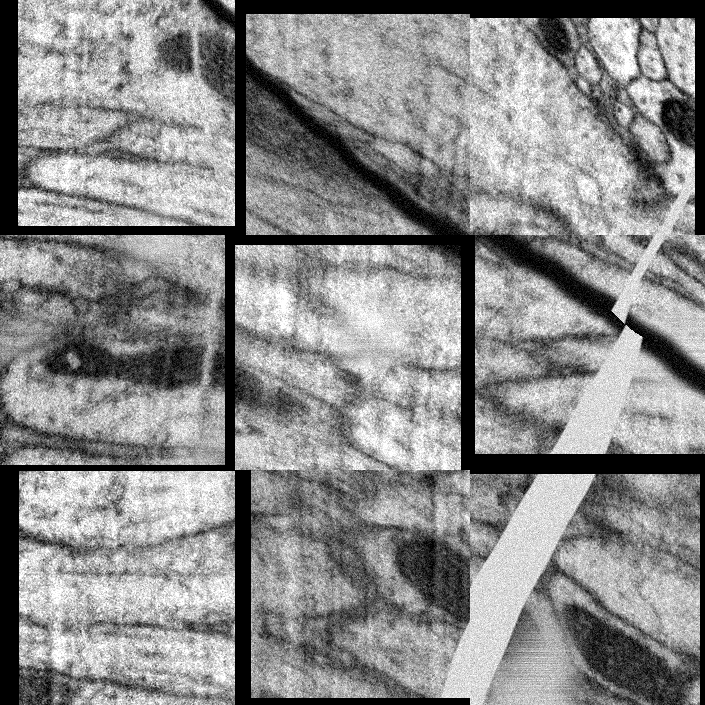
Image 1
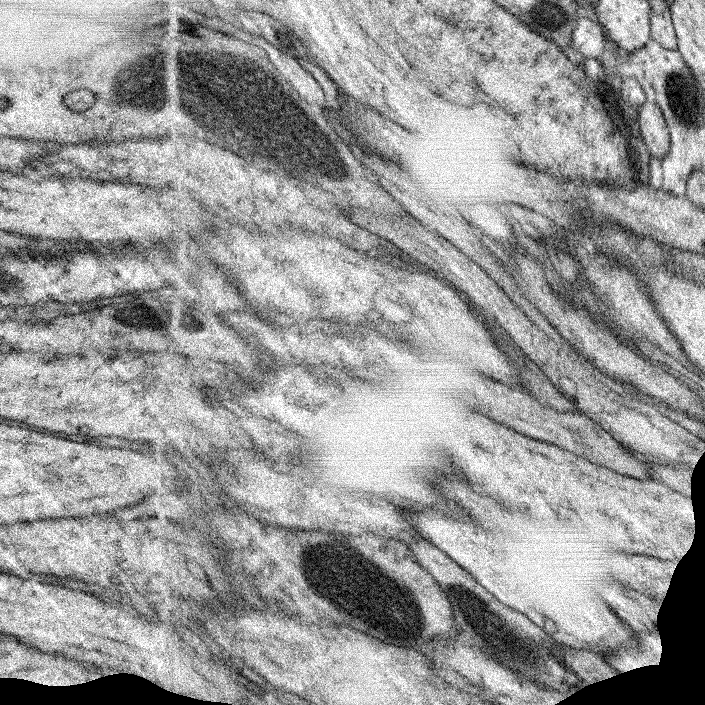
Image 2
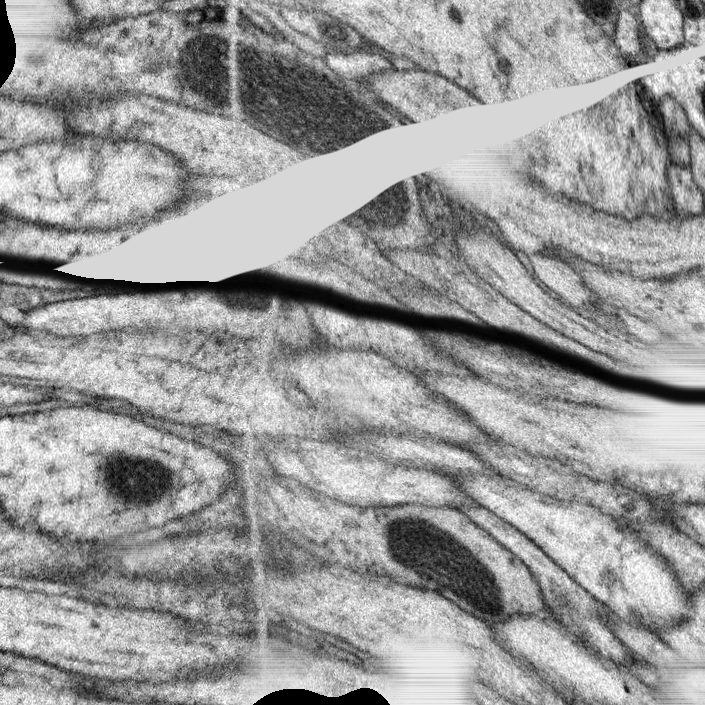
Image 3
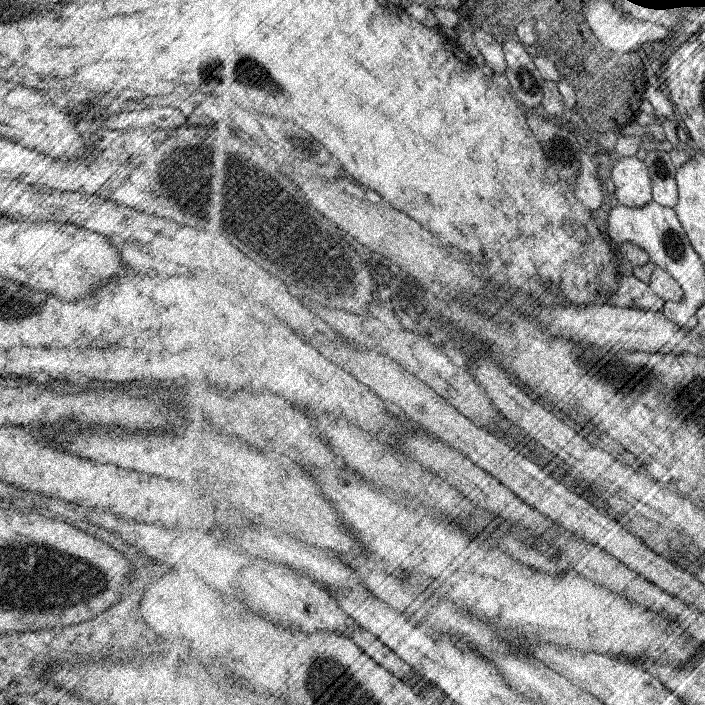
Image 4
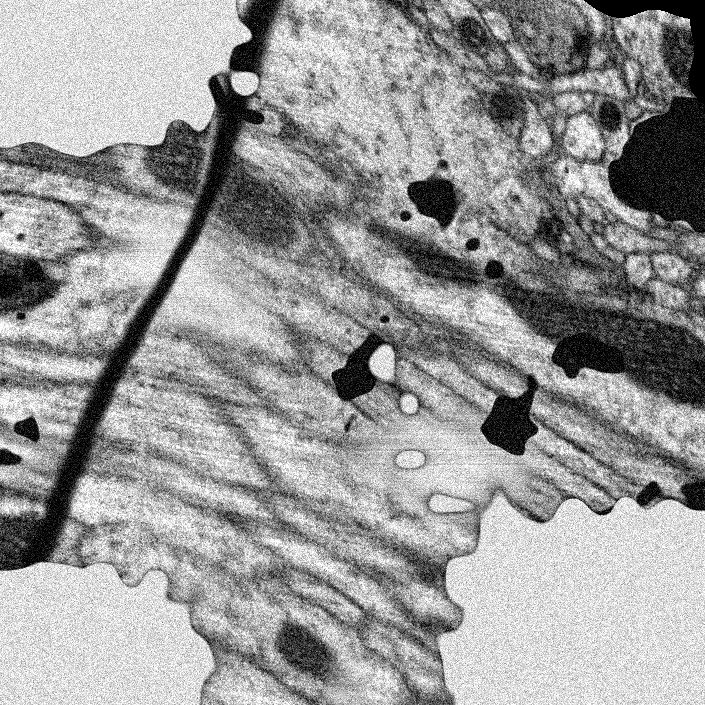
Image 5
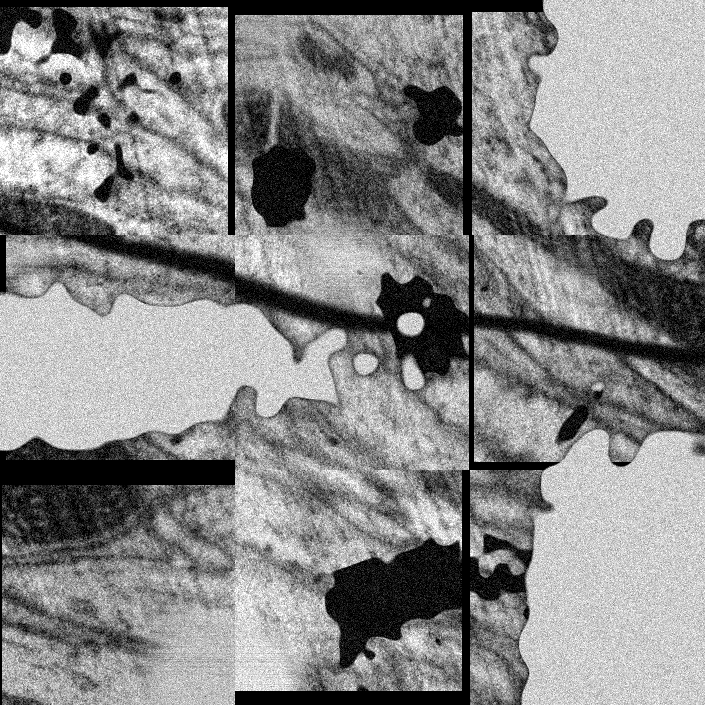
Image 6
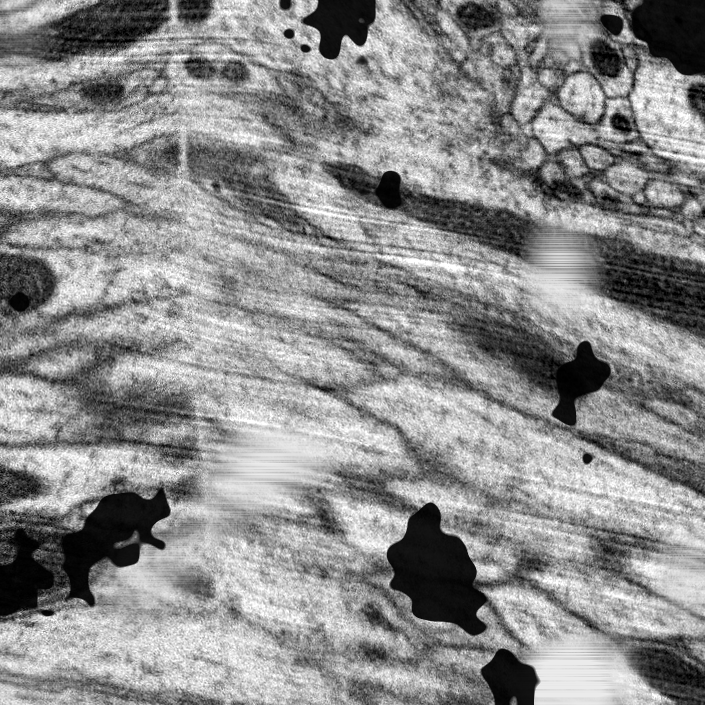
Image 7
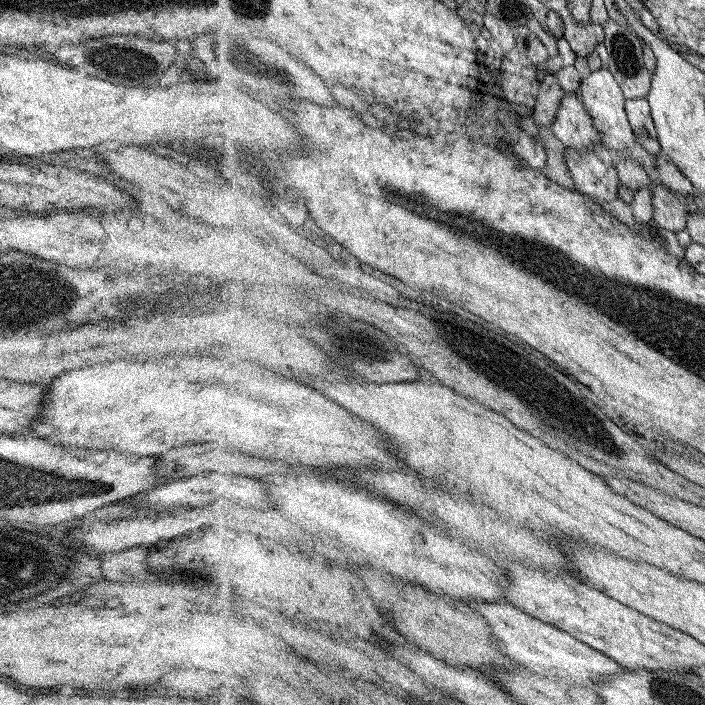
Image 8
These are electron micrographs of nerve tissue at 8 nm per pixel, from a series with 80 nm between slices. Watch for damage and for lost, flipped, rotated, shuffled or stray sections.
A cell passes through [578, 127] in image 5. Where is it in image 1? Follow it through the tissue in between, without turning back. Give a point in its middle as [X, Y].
[614, 33]

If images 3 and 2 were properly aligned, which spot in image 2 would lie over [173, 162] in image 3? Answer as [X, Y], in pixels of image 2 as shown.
[106, 189]

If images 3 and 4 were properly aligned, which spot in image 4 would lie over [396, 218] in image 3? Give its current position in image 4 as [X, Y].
[356, 293]

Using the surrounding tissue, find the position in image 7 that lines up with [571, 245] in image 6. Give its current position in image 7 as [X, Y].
[483, 226]

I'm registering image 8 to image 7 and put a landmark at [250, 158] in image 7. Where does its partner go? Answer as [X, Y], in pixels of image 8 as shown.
[302, 176]

